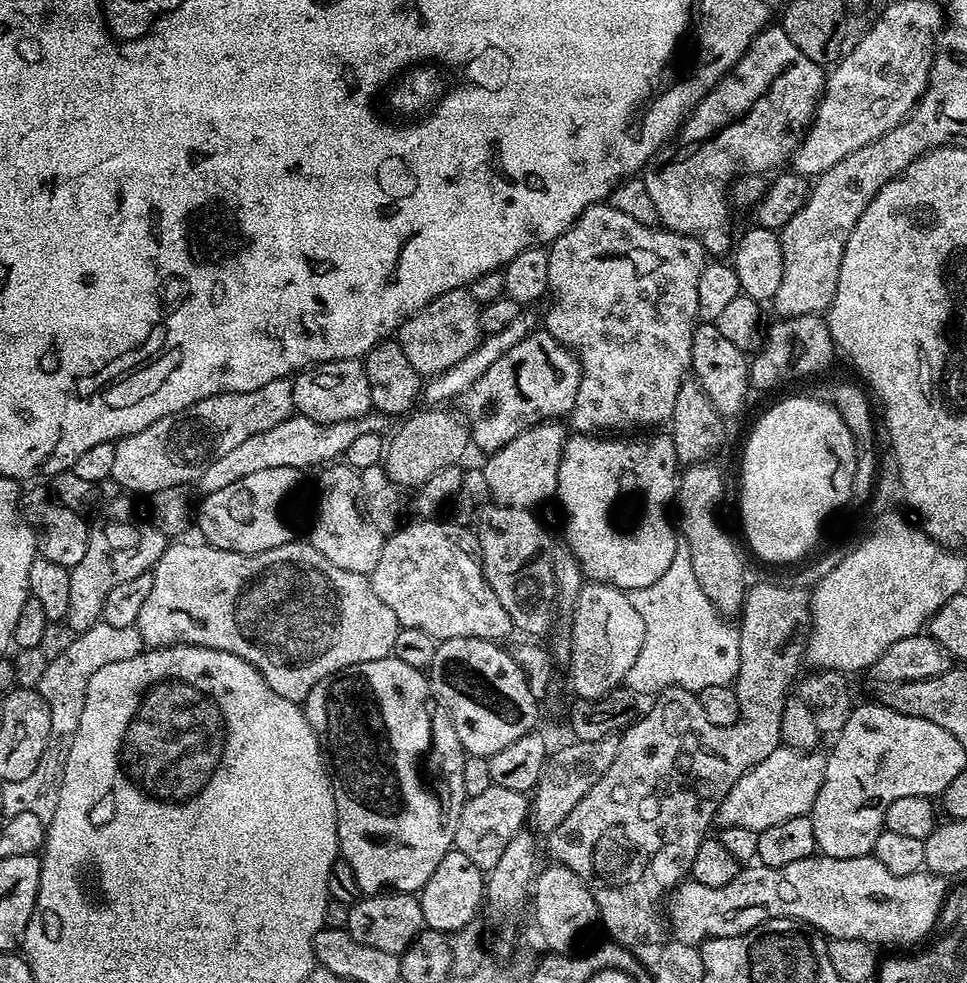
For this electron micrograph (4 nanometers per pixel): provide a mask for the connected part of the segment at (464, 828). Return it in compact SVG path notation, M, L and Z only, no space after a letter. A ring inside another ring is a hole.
M493 783L490 790L467 797L460 807L455 851L466 854L466 858L470 858L470 862L474 862L474 866L481 870L489 870L498 862L510 840L525 827L529 816L530 800L525 793L506 790Z

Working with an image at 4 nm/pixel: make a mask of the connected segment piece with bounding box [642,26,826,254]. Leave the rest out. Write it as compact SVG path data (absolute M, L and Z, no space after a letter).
M783 27L763 28L750 42L742 59L703 96L675 135L644 165L642 178L650 199L654 201L654 210L660 215L659 223L670 232L694 238L704 247L705 253L727 253L734 244L732 224L728 221L729 185L741 173L768 174L771 168L778 167L792 156L825 92L825 79L825 69L798 50Z

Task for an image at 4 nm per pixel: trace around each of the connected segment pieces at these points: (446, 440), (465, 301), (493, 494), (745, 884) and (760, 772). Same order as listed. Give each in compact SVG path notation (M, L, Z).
M432 406L429 412L416 410L407 417L408 420L387 441L382 467L388 476L404 490L415 490L431 478L435 472L451 464L460 464L463 456L470 449L468 425L459 415L451 416L439 407Z
M455 288L434 299L421 312L414 313L405 320L398 329L398 343L402 346L402 354L406 354L410 366L421 378L431 378L450 370L462 358L470 355L482 339L480 330L481 305L467 288Z
M560 422L536 424L491 453L485 459L488 461L483 461L488 494L495 503L532 510L537 507L535 504L548 499L551 501L555 497L560 455L570 435L569 429L564 429L562 425Z
M817 854L802 858L802 862L790 862L790 866L771 868L756 862L751 866L741 867L734 882L726 882L726 886L702 886L702 882L685 879L676 885L667 901L666 920L675 939L697 946L715 936L746 934L746 930L754 930L754 926L765 924L774 918L801 920L834 940L854 938L873 946L916 944L931 934L932 927L937 927L940 912L944 908L944 898L949 891L949 881L943 876L935 876L927 870L895 876L872 854L858 858L830 858Z
M787 746L776 748L774 754L770 754L770 758L758 762L758 766L754 766L746 775L738 778L738 782L734 782L730 794L726 794L722 806L716 811L715 823L720 828L746 826L746 830L761 832L778 822L786 822L786 818L809 815L814 806L814 798L818 798L818 790L824 781L825 757L819 756L818 753L816 750L799 752L798 749Z

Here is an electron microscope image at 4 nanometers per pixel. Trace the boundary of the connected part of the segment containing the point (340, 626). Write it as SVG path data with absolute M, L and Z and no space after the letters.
M184 542L169 543L168 549L164 551L162 558L152 569L154 586L150 589L145 604L142 605L142 614L138 614L138 622L134 625L142 634L148 648L171 648L173 644L197 644L203 648L229 652L257 668L262 674L262 678L274 690L274 694L282 694L282 698L297 702L307 701L310 690L314 690L314 686L318 686L318 682L322 682L327 676L333 676L336 672L353 668L354 665L362 662L374 662L378 658L392 655L394 638L398 638L401 629L398 618L394 618L394 610L390 610L390 606L386 606L386 602L382 602L382 598L378 598L378 594L374 594L372 581L368 576L338 570L338 566L334 566L334 562L326 562L326 558L322 558L322 554L318 554L318 550L311 542L304 542L304 544L289 542L274 550L266 550L258 554L238 554L230 550L216 548L207 542L180 543Z

